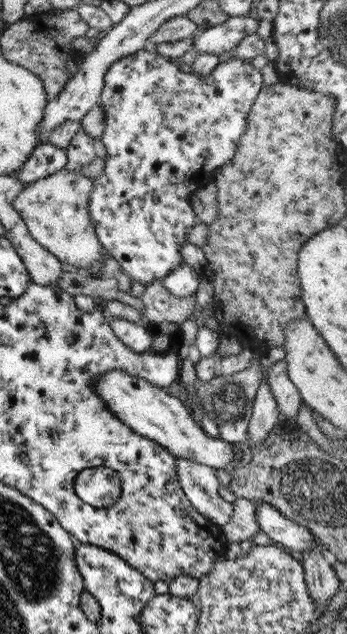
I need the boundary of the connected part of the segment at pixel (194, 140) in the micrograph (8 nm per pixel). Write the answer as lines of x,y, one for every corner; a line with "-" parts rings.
144,47
142,50
135,51
126,57
118,58
113,64
108,66
103,77
103,88
99,96
99,103
104,112
105,128
99,139
106,151
105,166
100,175
92,177
93,188
89,193
89,216
91,224
94,226
98,243
102,249
106,250
119,265
121,272
126,273
132,280
149,284
152,279
163,279
172,269
184,262
180,255
180,247
185,240
184,231
188,227
198,223
189,204
191,193
202,187
206,183
212,183
212,173
219,168
234,153
235,143
242,135
246,125
246,116
249,112
259,89
262,86
262,75
260,70
255,69
249,64
249,60
241,57
231,57
226,61
220,61
208,75
196,75
193,72
182,72
172,61
152,53

